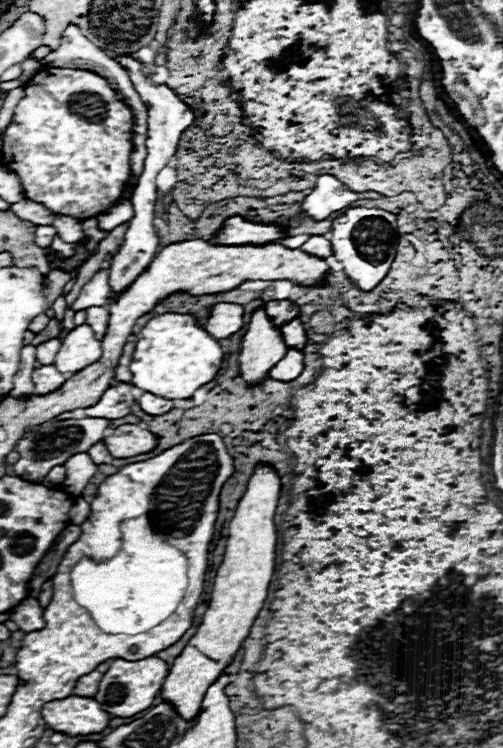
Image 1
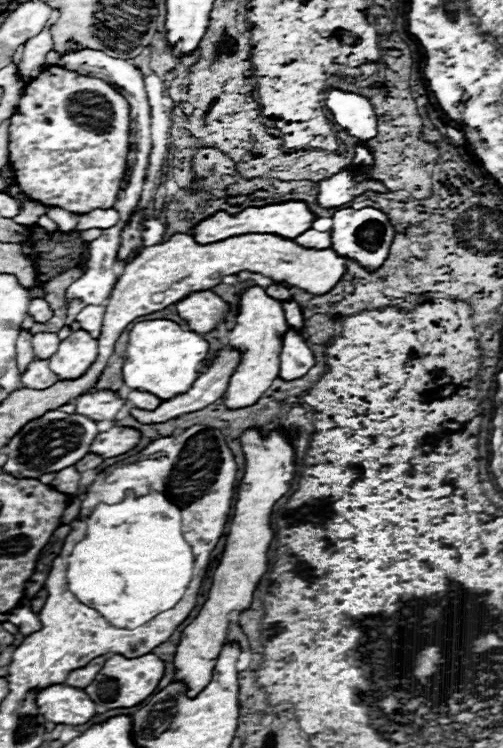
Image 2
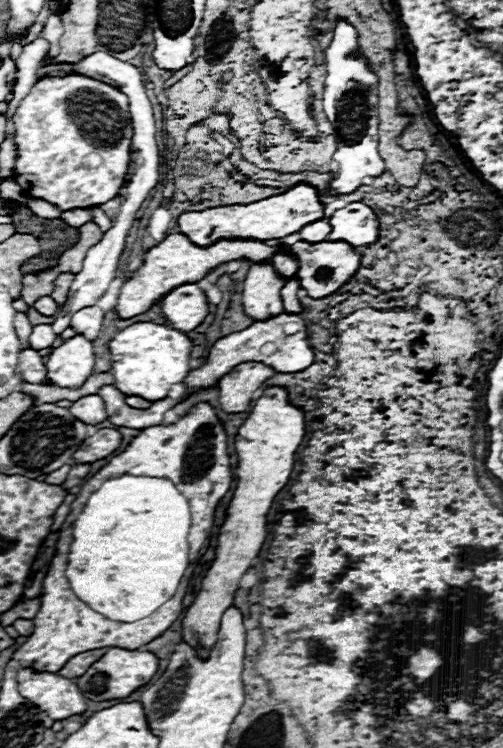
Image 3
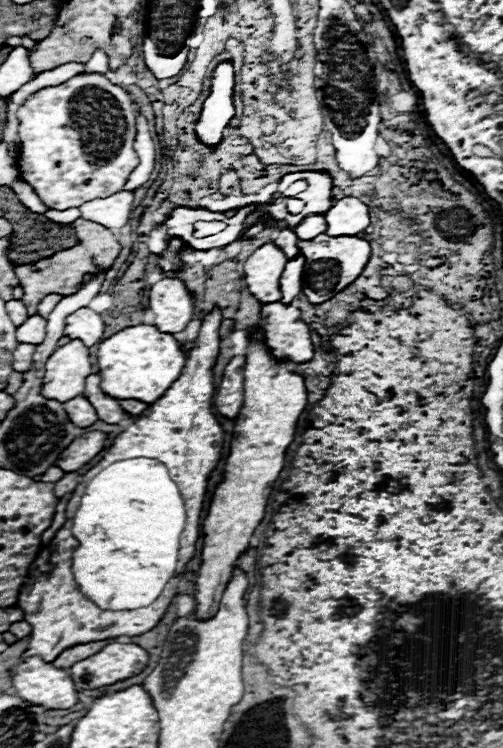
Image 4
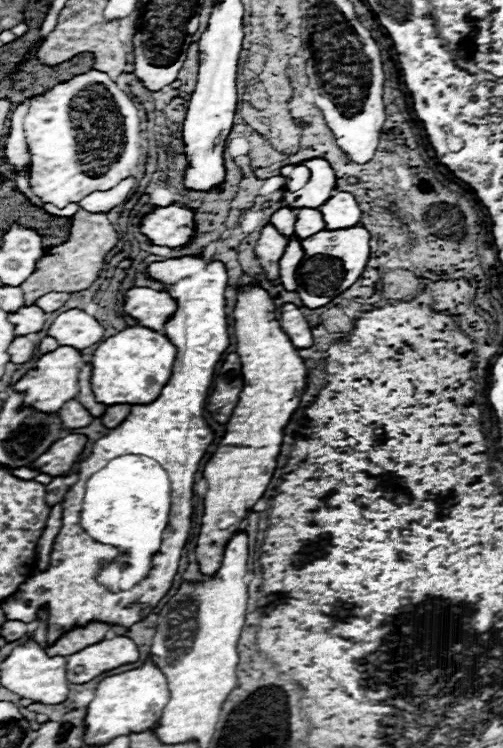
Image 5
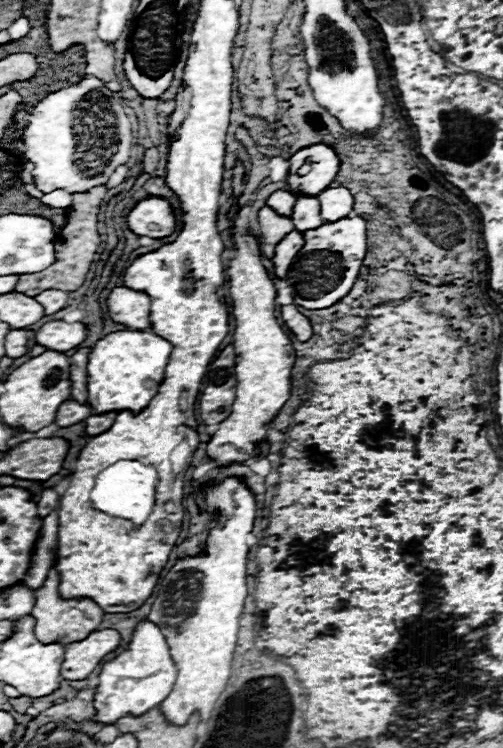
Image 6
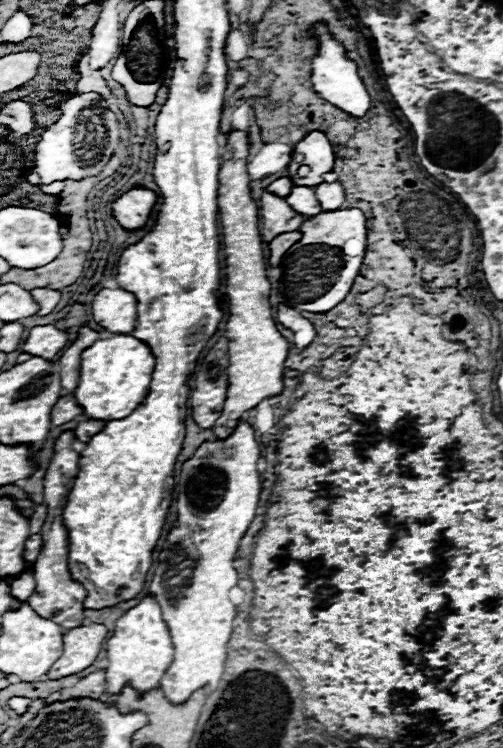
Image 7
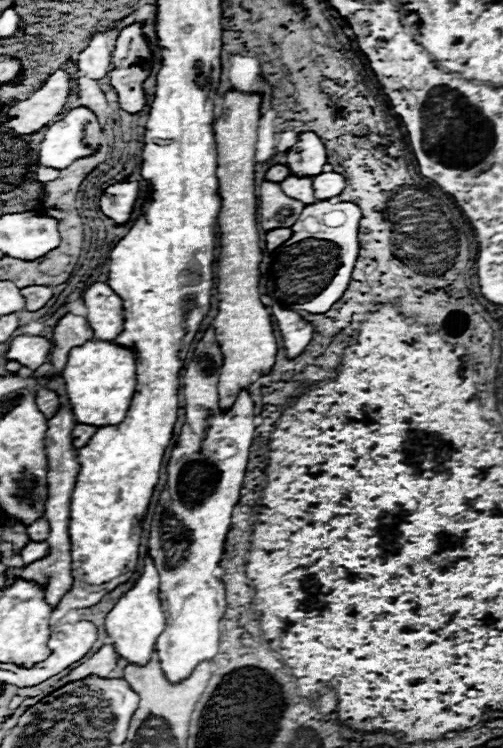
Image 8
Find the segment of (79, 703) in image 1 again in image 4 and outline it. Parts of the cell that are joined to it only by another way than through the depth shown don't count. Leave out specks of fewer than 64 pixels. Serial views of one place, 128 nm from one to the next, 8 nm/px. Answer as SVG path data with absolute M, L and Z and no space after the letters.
M30 656L16 666L12 686L20 698L48 710L68 710L80 702L70 672L46 664L40 656Z

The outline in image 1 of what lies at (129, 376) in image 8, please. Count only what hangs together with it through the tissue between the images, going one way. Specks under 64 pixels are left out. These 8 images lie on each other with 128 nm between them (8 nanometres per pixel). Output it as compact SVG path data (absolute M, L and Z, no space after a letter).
M166 312L154 316L140 332L136 350L130 362L132 384L144 392L156 392L156 396L190 398L200 386L212 382L222 366L224 352L216 338L208 336L206 328L194 314Z

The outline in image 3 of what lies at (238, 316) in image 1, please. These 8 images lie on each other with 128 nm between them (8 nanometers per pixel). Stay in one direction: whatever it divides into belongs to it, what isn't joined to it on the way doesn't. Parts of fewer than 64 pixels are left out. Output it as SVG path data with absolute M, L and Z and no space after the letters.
M182 284L182 288L176 288L162 298L160 306L166 320L182 332L194 330L210 314L206 294L198 284Z

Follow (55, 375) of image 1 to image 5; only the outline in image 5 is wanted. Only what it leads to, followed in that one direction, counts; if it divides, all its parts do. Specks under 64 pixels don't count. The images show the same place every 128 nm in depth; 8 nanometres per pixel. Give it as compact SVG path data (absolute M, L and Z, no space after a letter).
M16 336L12 346L8 348L8 352L10 352L10 362L24 364L34 352L34 342L30 338L26 338L26 336Z

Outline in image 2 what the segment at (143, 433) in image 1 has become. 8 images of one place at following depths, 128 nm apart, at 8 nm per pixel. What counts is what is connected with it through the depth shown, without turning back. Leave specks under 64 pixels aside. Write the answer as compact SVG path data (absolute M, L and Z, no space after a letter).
M114 426L96 436L96 442L92 444L90 452L96 452L104 458L114 458L114 456L120 456L120 454L132 450L140 442L140 438L142 438L142 434L136 428Z

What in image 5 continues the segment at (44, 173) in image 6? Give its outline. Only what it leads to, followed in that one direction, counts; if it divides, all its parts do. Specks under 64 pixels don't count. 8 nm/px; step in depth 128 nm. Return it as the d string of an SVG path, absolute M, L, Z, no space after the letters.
M100 70L74 76L68 82L60 82L30 102L28 116L24 120L24 134L30 152L30 184L32 192L46 204L64 208L70 202L80 202L84 196L96 190L108 190L132 176L140 160L140 120L138 108L130 94L118 88L118 84Z

